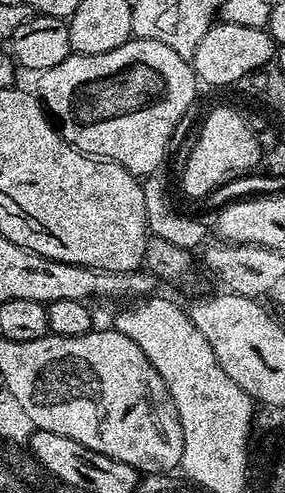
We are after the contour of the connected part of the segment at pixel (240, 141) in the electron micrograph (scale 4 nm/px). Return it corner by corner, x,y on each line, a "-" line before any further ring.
214,108
206,116
190,153
182,168
182,192
186,196
206,196
226,184
230,176
238,176
249,168
258,168
263,145
258,145
258,136
250,124
234,108

